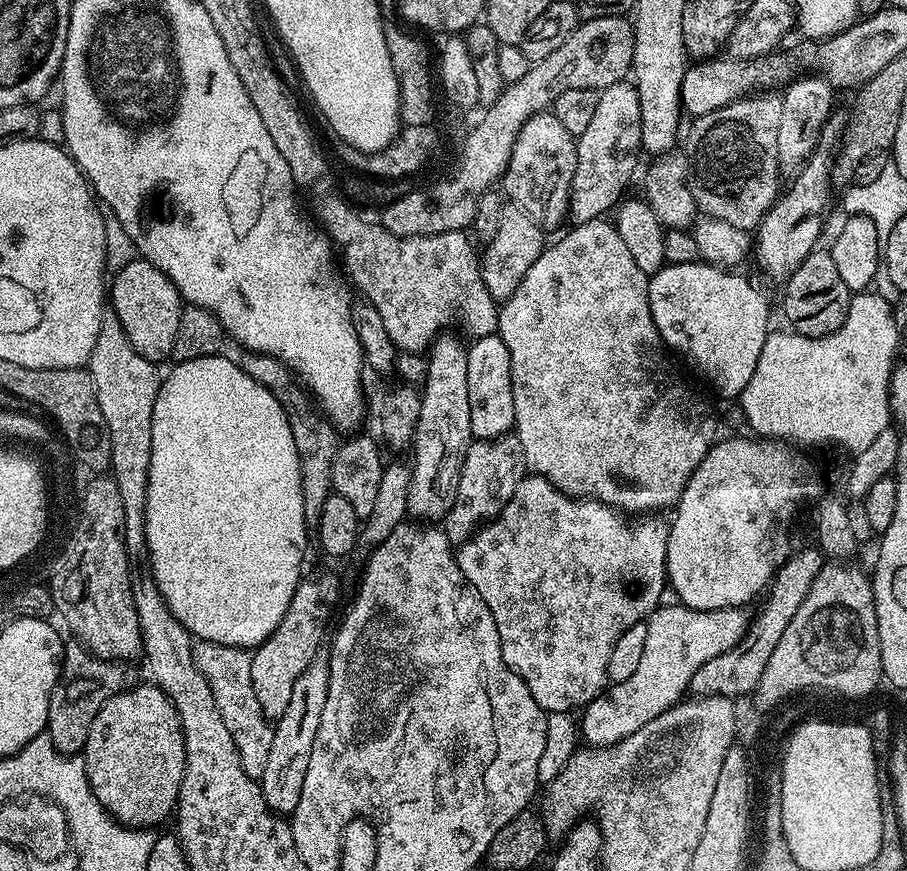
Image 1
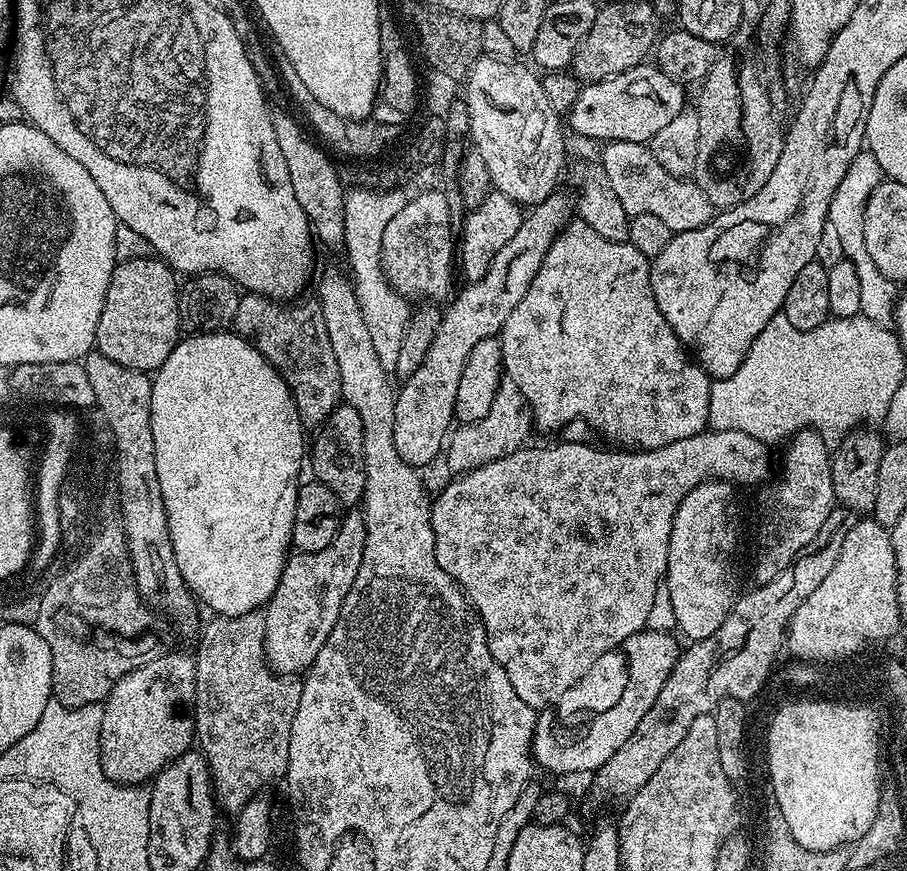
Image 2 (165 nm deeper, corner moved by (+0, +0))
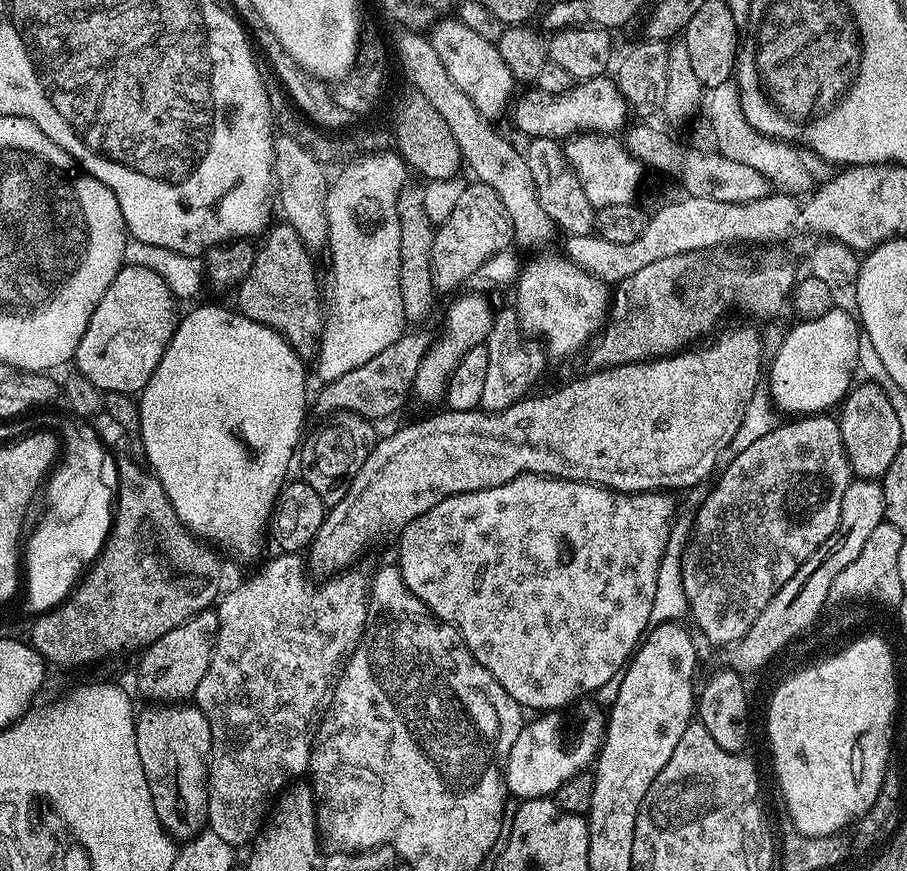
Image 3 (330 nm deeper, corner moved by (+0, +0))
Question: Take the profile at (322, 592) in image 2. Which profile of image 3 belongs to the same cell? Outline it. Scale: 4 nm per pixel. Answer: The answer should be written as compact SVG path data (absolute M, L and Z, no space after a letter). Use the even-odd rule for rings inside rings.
M732 328L729 332L723 332L721 331L711 342L705 343L703 346L693 347L691 350L678 352L675 356L662 356L638 364L619 364L613 368L589 371L589 376L580 376L577 380L572 380L569 384L564 384L561 388L546 393L545 396L529 394L524 399L514 402L514 406L501 412L443 410L444 412L438 413L437 416L428 416L425 420L404 424L401 428L394 429L389 436L381 435L377 439L376 445L370 450L370 454L366 454L366 462L362 462L362 470L358 470L358 474L354 474L354 482L350 482L344 497L325 511L322 526L306 549L307 571L309 573L317 572L320 578L328 578L333 574L349 571L355 565L352 563L359 556L366 555L371 548L378 547L383 540L388 540L391 536L392 539L399 537L409 522L426 514L426 510L430 510L447 496L453 496L455 492L473 492L482 488L500 486L510 482L521 472L533 472L539 476L558 476L564 480L586 480L590 484L601 484L603 488L612 488L616 492L649 492L673 490L672 488L687 490L693 488L695 484L705 483L709 479L708 474L717 469L716 460L720 456L720 452L729 447L734 434L744 422L745 415L749 411L748 403L751 402L752 395L756 392L756 386L760 382L760 358L764 354L764 350L760 346L760 336L754 329Z

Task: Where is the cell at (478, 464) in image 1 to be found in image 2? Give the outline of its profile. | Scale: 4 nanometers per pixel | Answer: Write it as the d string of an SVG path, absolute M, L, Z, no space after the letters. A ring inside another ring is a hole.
M501 379L498 394L494 394L494 406L490 406L489 412L478 418L478 422L457 423L451 429L446 441L448 468L452 474L463 474L473 472L478 466L486 466L486 462L506 458L529 443L531 432L534 432L534 421L526 394L522 394L512 380Z

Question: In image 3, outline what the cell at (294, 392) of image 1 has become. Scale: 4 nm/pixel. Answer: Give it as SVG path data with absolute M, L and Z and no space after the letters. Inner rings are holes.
M273 223L259 241L246 278L234 292L240 303L237 304L240 313L273 328L301 358L315 357L319 353L320 339L326 327L326 312L320 309L320 288L316 285L316 268L312 260L313 255L302 238L294 234L294 226Z

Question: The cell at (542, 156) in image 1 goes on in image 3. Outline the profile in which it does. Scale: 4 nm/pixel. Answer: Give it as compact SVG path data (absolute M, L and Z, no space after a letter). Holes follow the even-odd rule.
M459 18L440 20L430 29L430 39L437 52L438 58L442 58L442 66L454 78L454 82L474 102L474 106L483 116L497 118L504 111L509 111L513 103L512 91L518 88L518 82L510 72L510 66L502 60L502 54L495 43L482 38L477 31L466 26Z

